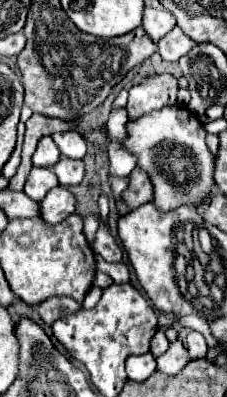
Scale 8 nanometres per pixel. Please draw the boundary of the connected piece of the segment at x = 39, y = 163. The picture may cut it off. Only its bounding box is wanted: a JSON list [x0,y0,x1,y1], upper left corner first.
[32,137,60,167]

